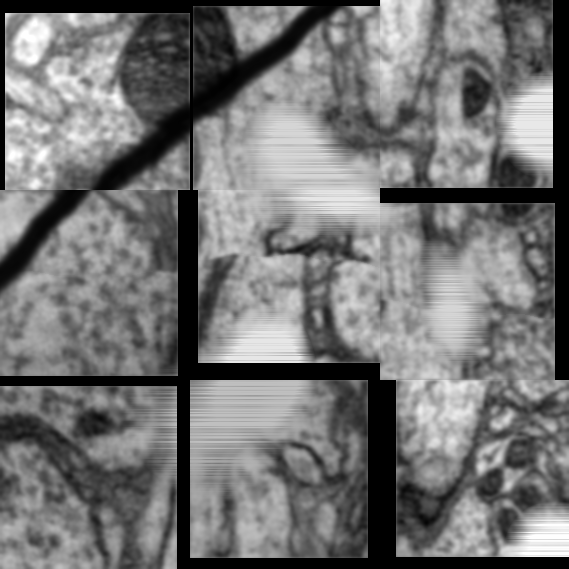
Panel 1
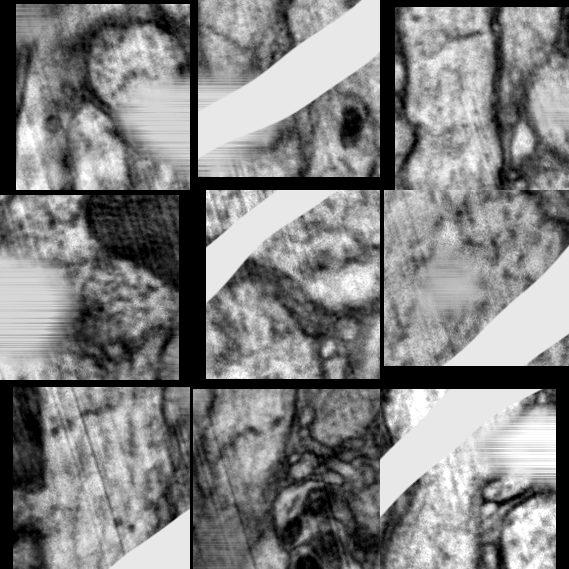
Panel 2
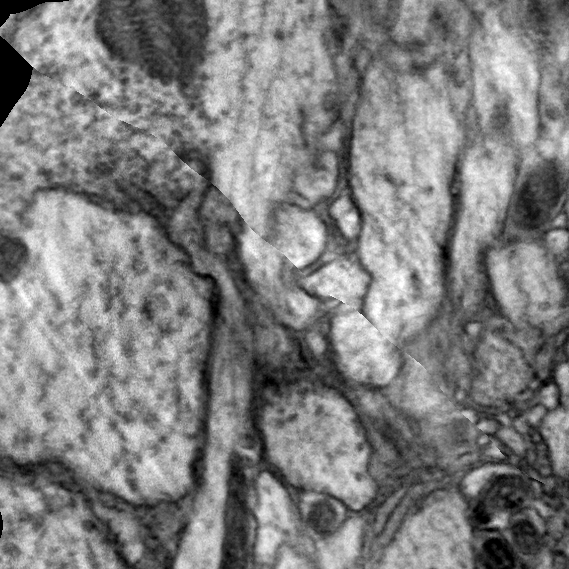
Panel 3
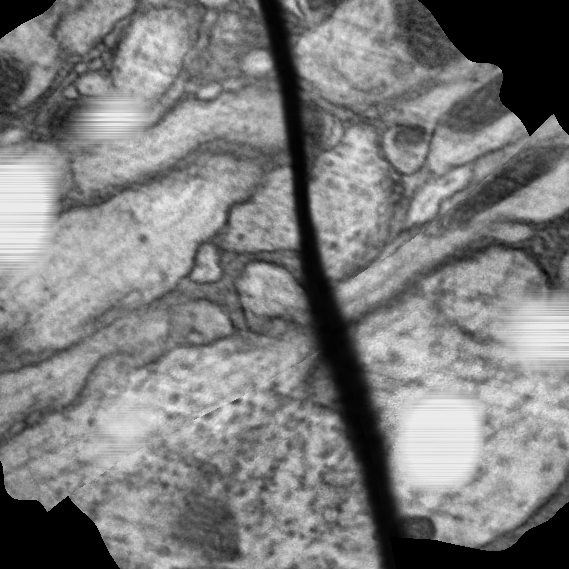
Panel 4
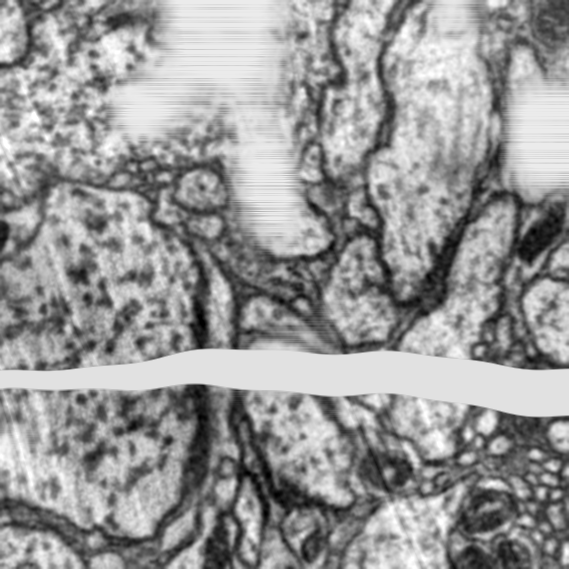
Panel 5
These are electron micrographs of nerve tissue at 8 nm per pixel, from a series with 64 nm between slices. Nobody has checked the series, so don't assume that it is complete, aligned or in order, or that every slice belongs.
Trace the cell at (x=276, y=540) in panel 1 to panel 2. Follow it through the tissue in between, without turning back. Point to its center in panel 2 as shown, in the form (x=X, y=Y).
(x=100, y=164)

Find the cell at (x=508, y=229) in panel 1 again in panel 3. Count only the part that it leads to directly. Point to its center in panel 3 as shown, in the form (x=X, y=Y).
(x=525, y=278)

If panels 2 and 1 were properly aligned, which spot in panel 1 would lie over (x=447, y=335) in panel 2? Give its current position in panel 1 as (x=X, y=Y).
(x=64, y=339)

